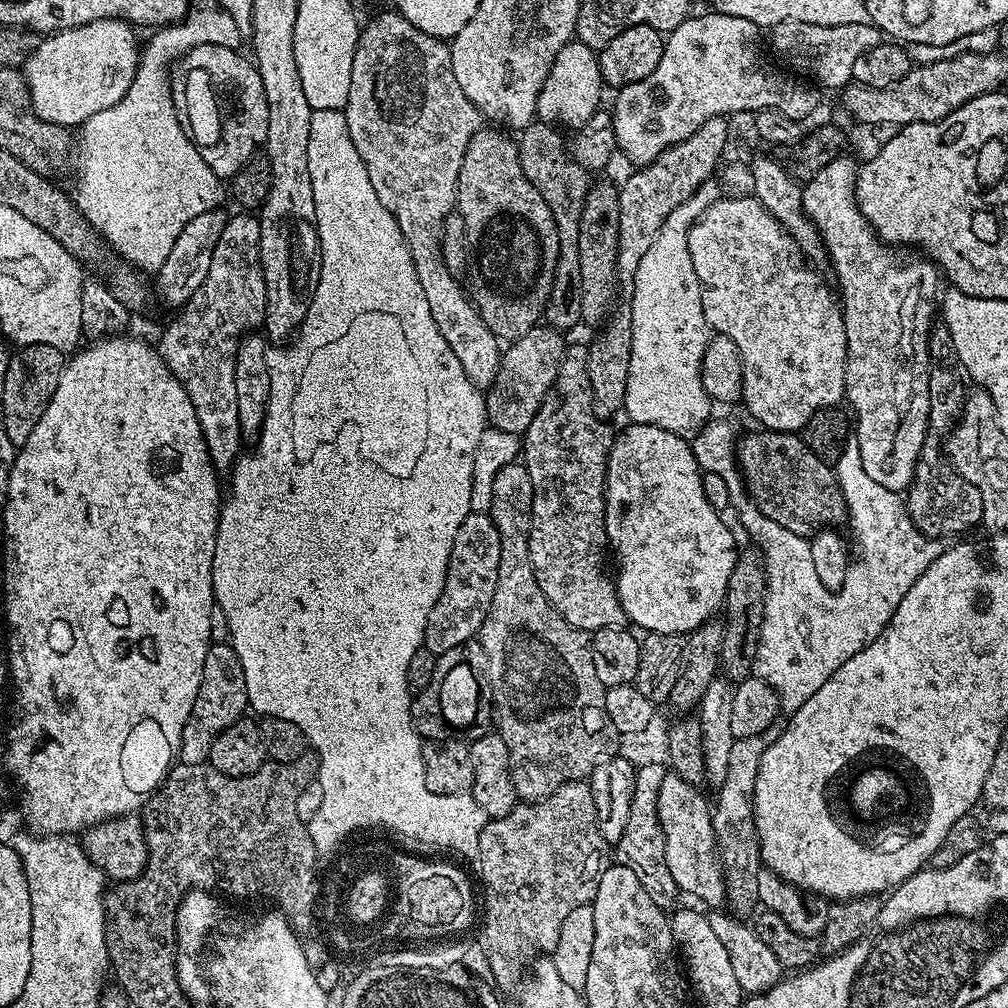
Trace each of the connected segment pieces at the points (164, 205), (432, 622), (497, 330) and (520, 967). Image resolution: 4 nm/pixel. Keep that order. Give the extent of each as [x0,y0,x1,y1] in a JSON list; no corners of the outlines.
[[74,53,221,274],[423,511,500,657],[455,126,558,342],[478,780,610,990]]

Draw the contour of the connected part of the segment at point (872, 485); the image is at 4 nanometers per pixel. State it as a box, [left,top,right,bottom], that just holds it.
[834,454,941,616]

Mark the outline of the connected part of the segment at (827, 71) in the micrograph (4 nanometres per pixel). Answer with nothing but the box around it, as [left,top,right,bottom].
[770,20,882,89]

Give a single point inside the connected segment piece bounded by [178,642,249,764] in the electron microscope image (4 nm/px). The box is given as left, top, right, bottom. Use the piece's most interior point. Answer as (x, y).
(222, 700)

